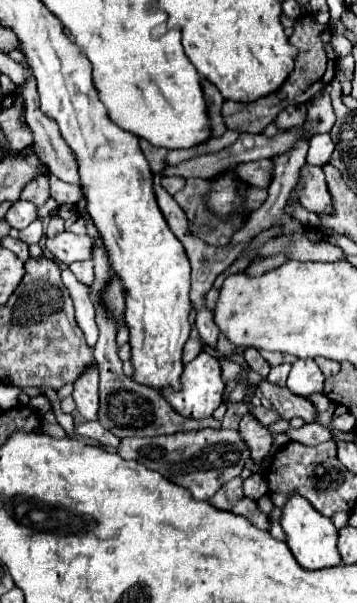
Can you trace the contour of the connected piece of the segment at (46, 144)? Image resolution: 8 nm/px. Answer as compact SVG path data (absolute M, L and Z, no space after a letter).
M29 71L27 83L21 87L26 105L26 122L33 131L33 149L41 163L45 163L55 177L67 183L79 185L77 163L73 163L73 153L69 151L67 143L61 139L57 125L49 119L39 107L37 87L33 83L33 75Z

